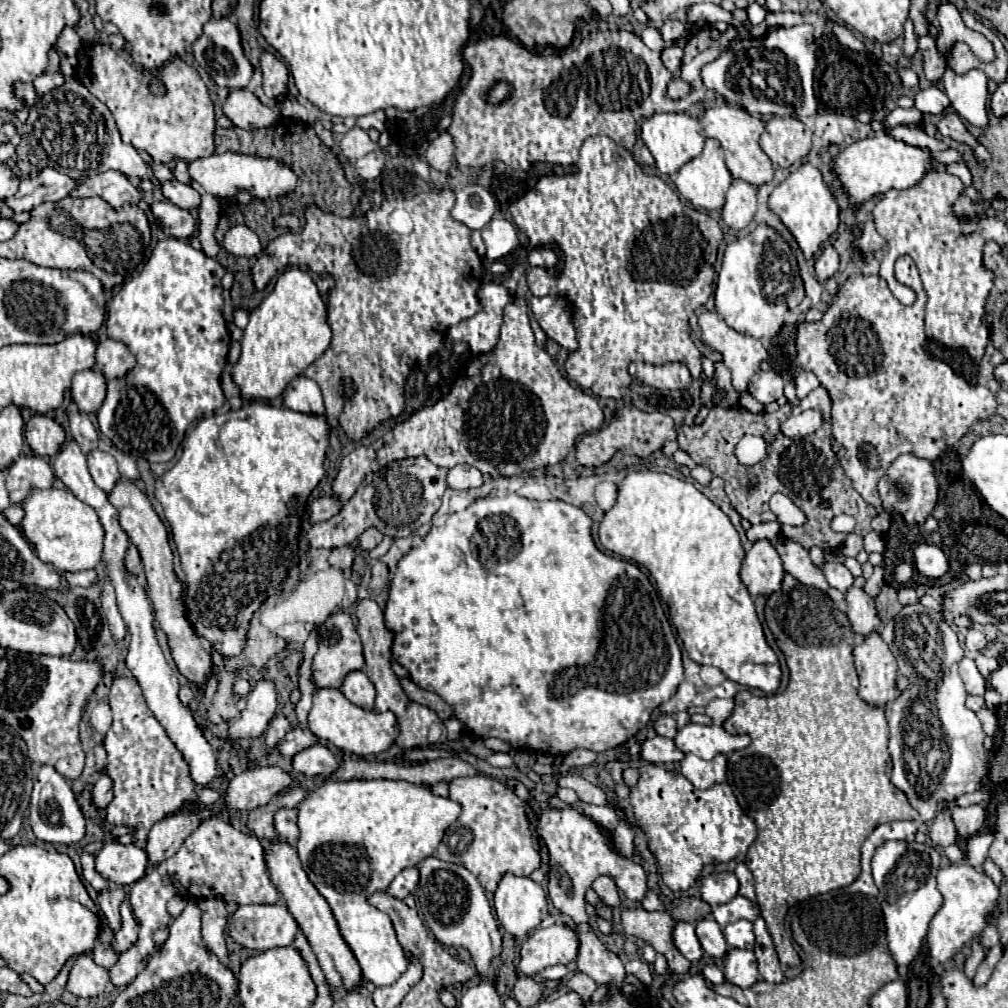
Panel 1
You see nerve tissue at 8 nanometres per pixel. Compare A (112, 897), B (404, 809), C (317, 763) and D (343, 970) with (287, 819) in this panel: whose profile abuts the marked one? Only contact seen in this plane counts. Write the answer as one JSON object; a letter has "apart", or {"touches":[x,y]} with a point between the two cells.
{"A":"apart","B":{"touches":[296,825]},"C":"apart","D":{"touches":[286,840]}}

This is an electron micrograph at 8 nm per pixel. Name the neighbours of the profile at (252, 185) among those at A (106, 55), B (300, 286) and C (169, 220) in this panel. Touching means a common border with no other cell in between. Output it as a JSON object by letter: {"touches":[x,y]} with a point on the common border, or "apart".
{"A":{"touches":[200,157]},"B":"apart","C":"apart"}

